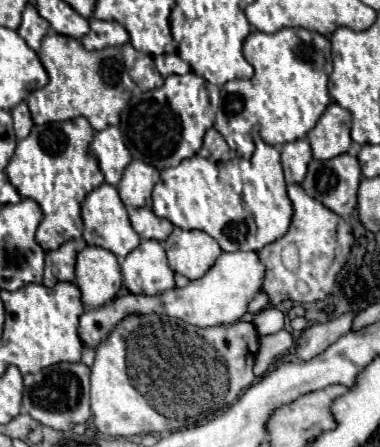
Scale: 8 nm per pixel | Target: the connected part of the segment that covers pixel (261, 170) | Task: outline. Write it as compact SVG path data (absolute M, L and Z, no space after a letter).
M256 137L256 151L254 151L254 155L252 155L250 162L245 160L244 158L237 155L234 155L234 159L230 159L230 161L212 161L210 159L210 151L206 151L204 149L204 138L203 145L199 150L199 155L194 155L194 157L190 157L190 159L184 159L180 165L176 165L176 167L168 167L168 169L164 169L162 171L162 179L156 183L156 187L154 187L154 193L152 193L152 201L154 201L154 213L158 215L158 217L164 217L164 219L168 219L168 221L172 221L172 225L176 225L176 227L180 227L180 229L186 229L186 231L190 231L190 229L200 229L200 231L206 231L208 235L212 235L216 241L218 241L218 245L222 247L222 251L260 251L264 245L268 245L268 243L272 243L272 241L276 241L276 239L280 239L280 237L284 237L284 233L288 231L288 227L290 227L290 221L292 221L292 203L290 203L290 199L288 199L288 195L286 195L286 182L284 175L282 175L282 165L280 165L280 151L276 149L276 147L272 147L272 145L268 145L268 143L264 143L260 137Z

